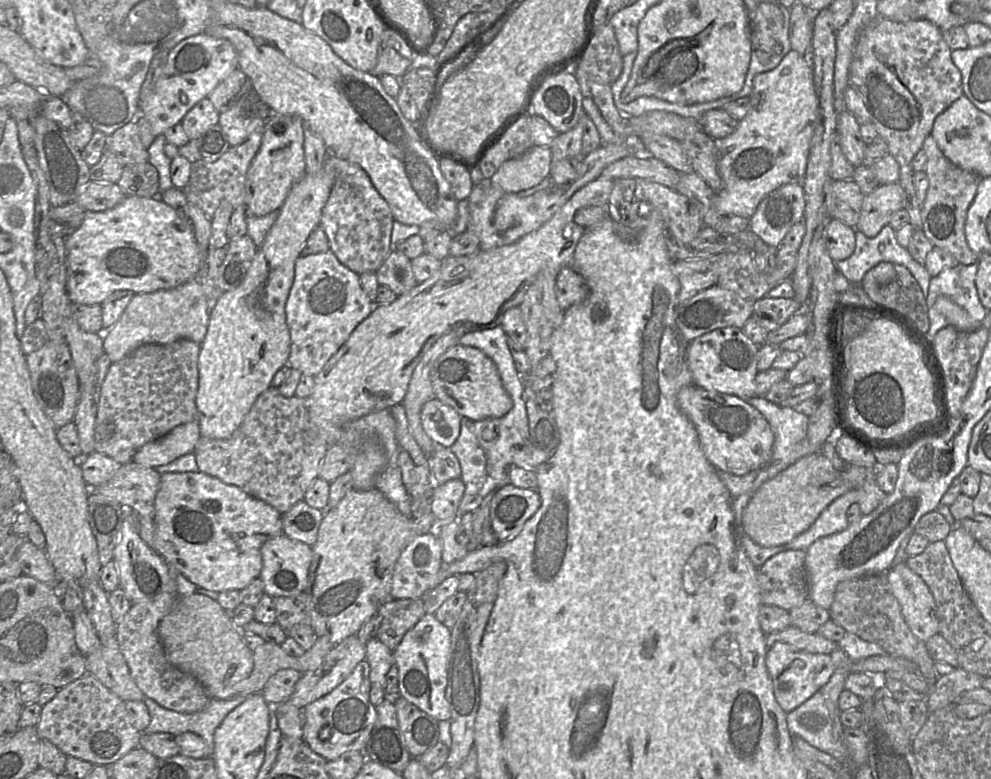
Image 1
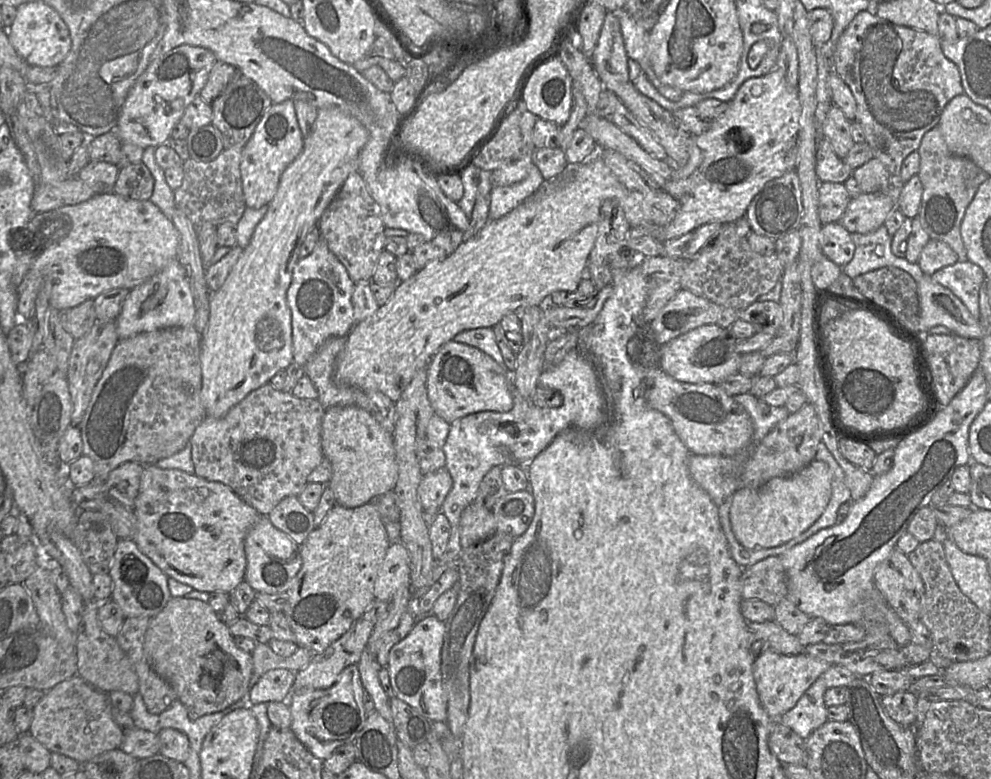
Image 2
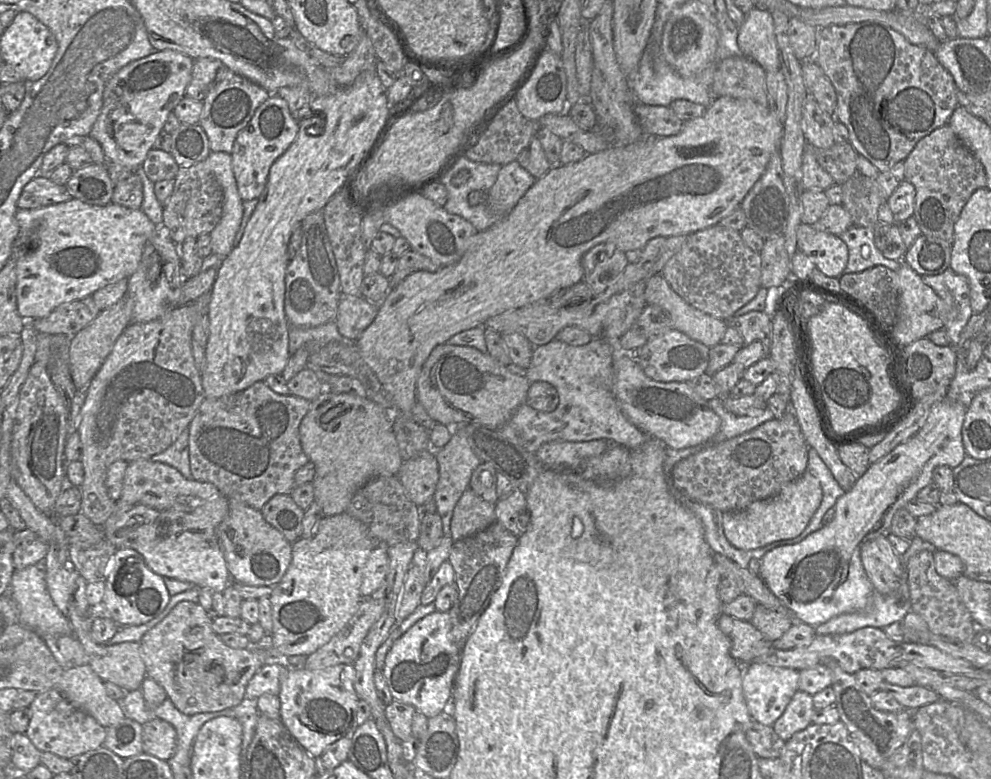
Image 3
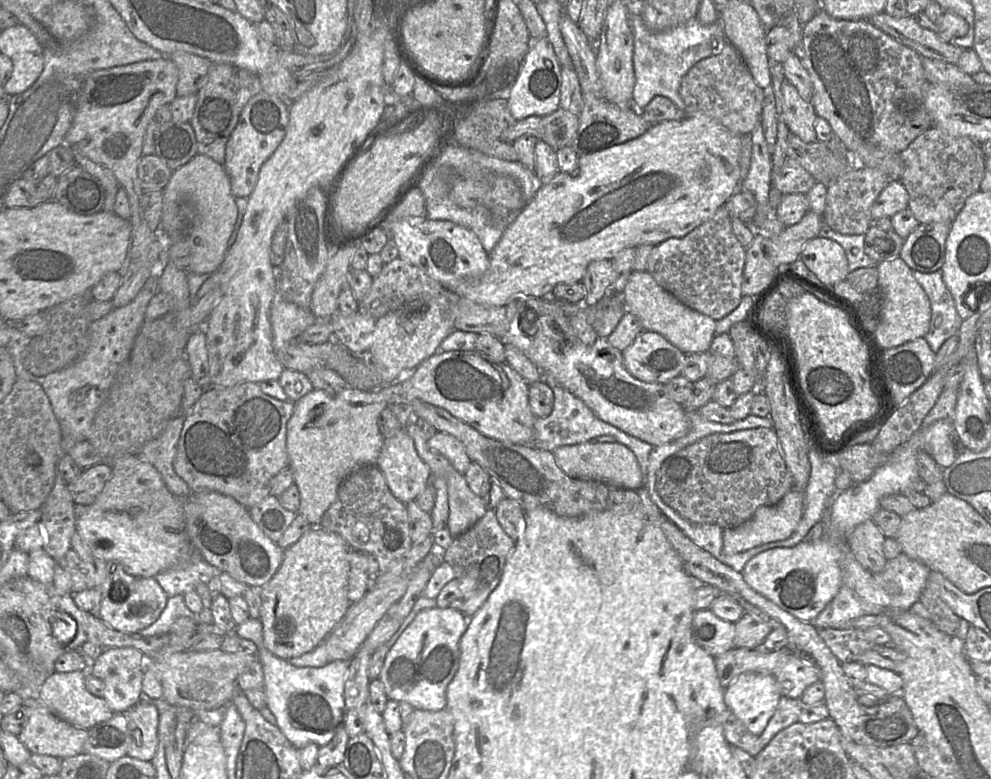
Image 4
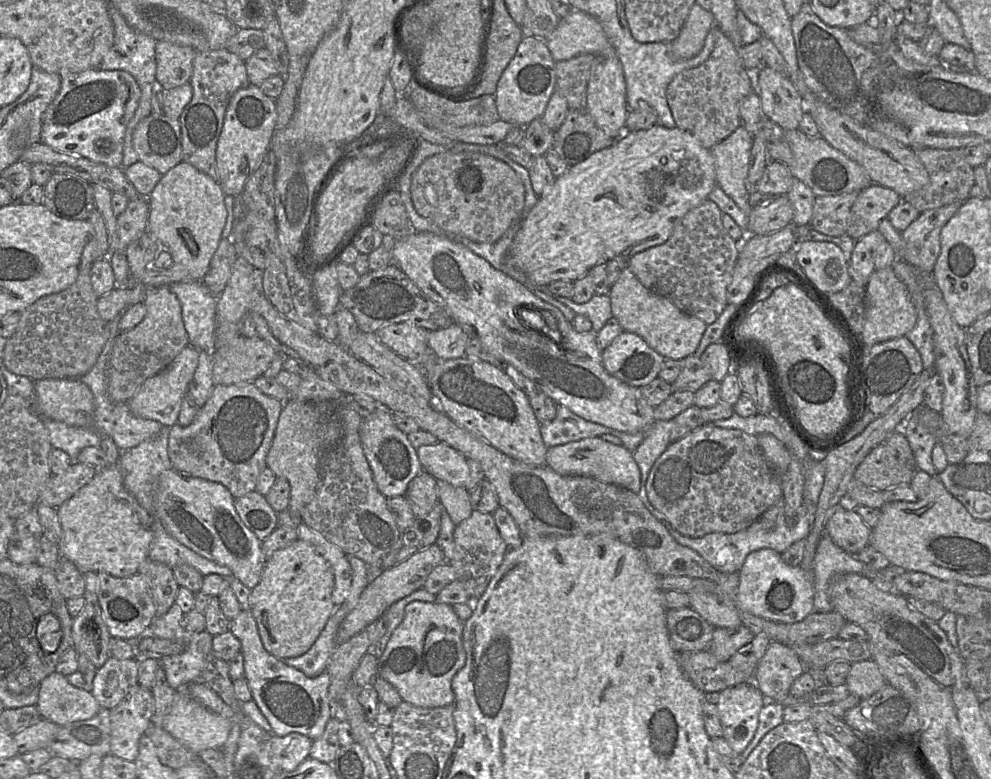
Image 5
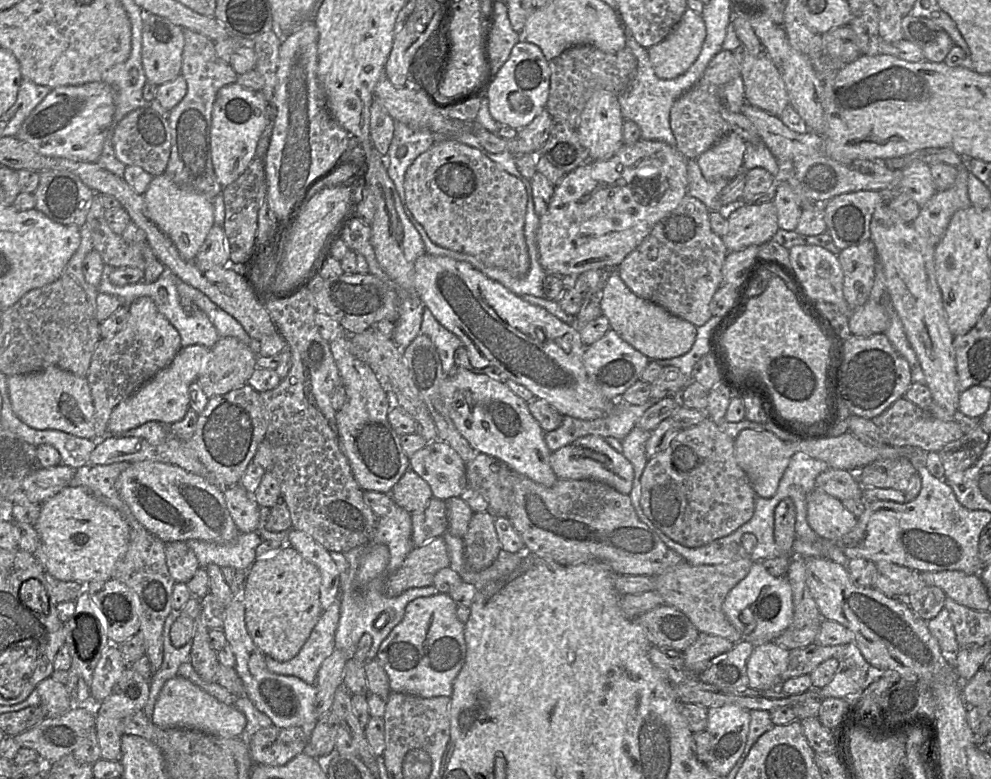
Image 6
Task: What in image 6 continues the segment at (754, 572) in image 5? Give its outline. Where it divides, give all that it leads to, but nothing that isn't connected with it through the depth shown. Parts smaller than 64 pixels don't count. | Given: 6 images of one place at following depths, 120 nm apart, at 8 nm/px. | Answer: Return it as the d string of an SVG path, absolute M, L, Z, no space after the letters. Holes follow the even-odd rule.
M761 561L752 564L749 573L727 594L722 610L728 621L744 640L757 646L775 639L792 623L793 600L791 586L784 576L773 576Z

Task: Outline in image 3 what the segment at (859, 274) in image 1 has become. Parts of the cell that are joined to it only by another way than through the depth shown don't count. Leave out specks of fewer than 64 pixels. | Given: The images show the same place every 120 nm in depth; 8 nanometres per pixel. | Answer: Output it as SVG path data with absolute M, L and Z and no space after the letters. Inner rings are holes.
M851 226L838 235L848 247L848 262L844 273L862 272L877 265L897 271L902 260L891 260L884 257L874 243L874 227Z

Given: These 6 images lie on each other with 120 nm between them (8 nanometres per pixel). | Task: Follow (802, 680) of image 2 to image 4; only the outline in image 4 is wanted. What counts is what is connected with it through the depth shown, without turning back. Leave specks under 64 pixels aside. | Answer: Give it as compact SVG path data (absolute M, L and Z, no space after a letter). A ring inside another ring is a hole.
M740 674L724 692L729 710L754 735L760 736L773 716L781 695L773 674Z

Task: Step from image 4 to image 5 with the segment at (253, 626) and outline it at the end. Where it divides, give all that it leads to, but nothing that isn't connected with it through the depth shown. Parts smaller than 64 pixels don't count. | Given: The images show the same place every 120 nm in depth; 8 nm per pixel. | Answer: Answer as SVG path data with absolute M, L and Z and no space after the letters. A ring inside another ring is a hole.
M242 610L230 621L229 631L241 643L245 679L252 700L271 725L271 732L278 736L299 733L312 740L320 738L328 721L334 716L334 707L328 696L330 677L327 671L323 671L317 677L309 678L298 669L271 655L262 644L256 621L250 611Z

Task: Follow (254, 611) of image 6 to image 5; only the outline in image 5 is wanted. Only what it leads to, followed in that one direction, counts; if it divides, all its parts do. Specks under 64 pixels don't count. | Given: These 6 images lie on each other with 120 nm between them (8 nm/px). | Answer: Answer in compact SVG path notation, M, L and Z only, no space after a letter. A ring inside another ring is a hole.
M296 539L266 559L261 579L251 590L250 612L264 648L279 659L306 653L336 609L332 602L334 573L309 542Z

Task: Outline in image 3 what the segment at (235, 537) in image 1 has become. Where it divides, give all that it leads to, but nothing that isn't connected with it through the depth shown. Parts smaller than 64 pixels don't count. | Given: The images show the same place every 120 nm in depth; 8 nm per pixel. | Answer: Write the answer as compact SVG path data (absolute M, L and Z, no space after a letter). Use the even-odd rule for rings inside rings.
M139 459L128 463L121 497L115 501L114 511L102 526L102 530L117 549L133 549L141 554L154 573L222 594L232 583L218 539L218 526L227 516L228 509L228 498L213 484L186 479L167 464Z

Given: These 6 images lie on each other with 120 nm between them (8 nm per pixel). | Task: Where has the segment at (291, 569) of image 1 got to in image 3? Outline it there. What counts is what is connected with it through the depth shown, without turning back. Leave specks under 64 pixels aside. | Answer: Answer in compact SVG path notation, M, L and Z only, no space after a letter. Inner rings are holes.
M228 499L228 514L218 526L218 539L233 582L248 586L274 587L287 571L292 558L292 543L272 527L260 510Z

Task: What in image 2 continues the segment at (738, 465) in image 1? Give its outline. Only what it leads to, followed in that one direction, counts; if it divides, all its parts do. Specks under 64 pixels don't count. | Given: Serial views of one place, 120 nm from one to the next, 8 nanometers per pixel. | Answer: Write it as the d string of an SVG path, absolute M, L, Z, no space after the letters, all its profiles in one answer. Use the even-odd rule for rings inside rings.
M656 369L651 373L653 384L648 389L647 401L649 405L667 416L674 431L686 446L690 453L697 455L734 456L738 450L748 450L752 445L753 424L745 409L735 402L733 396L729 396L717 384L712 383L685 383L680 382L662 369Z

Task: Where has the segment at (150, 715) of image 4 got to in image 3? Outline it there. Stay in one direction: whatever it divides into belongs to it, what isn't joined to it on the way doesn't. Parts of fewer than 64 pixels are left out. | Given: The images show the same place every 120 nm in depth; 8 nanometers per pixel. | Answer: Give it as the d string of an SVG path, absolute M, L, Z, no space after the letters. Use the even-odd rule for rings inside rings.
M154 719L143 725L143 753L168 761L176 751L177 733L172 725Z

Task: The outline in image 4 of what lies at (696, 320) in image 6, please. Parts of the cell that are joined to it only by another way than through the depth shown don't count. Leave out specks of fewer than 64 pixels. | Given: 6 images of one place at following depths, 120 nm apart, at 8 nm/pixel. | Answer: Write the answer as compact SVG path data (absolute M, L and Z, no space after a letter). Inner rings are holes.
M720 207L712 218L683 238L670 238L654 246L646 271L665 290L688 307L720 320L739 305L746 248L732 231L726 207Z

